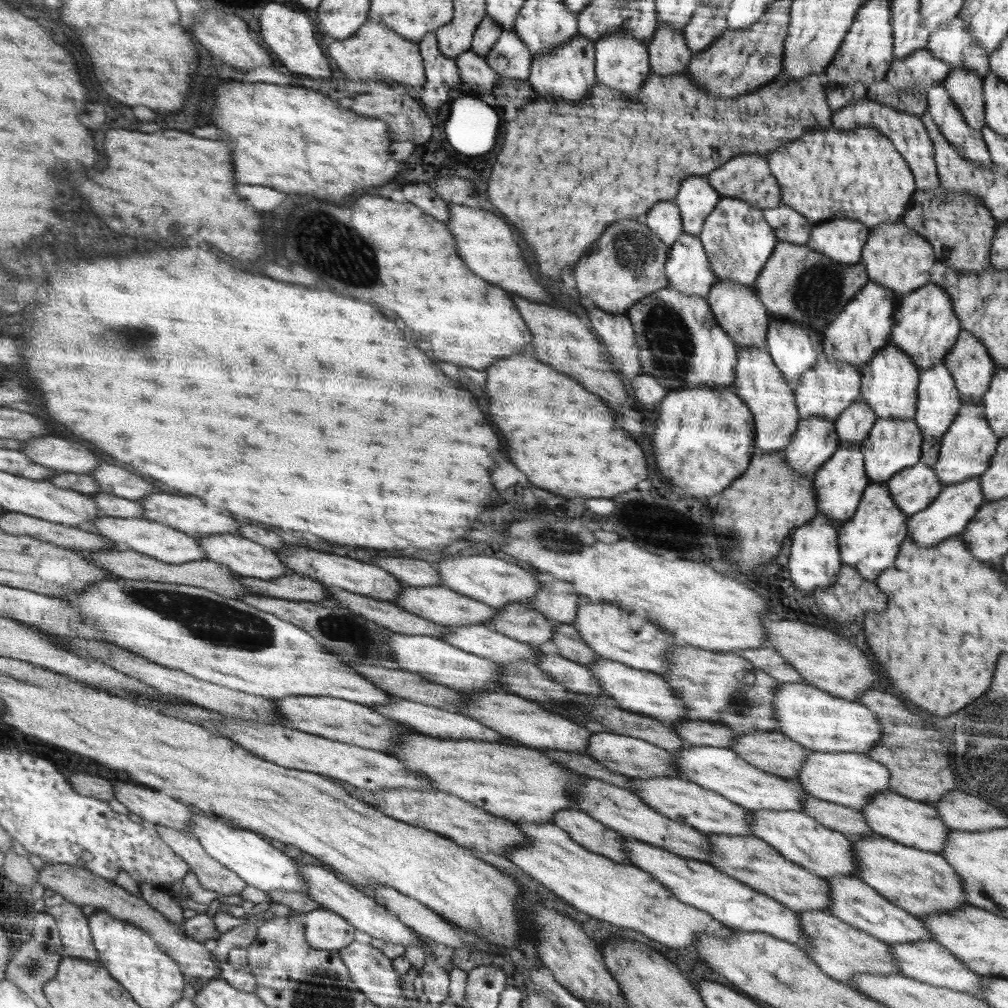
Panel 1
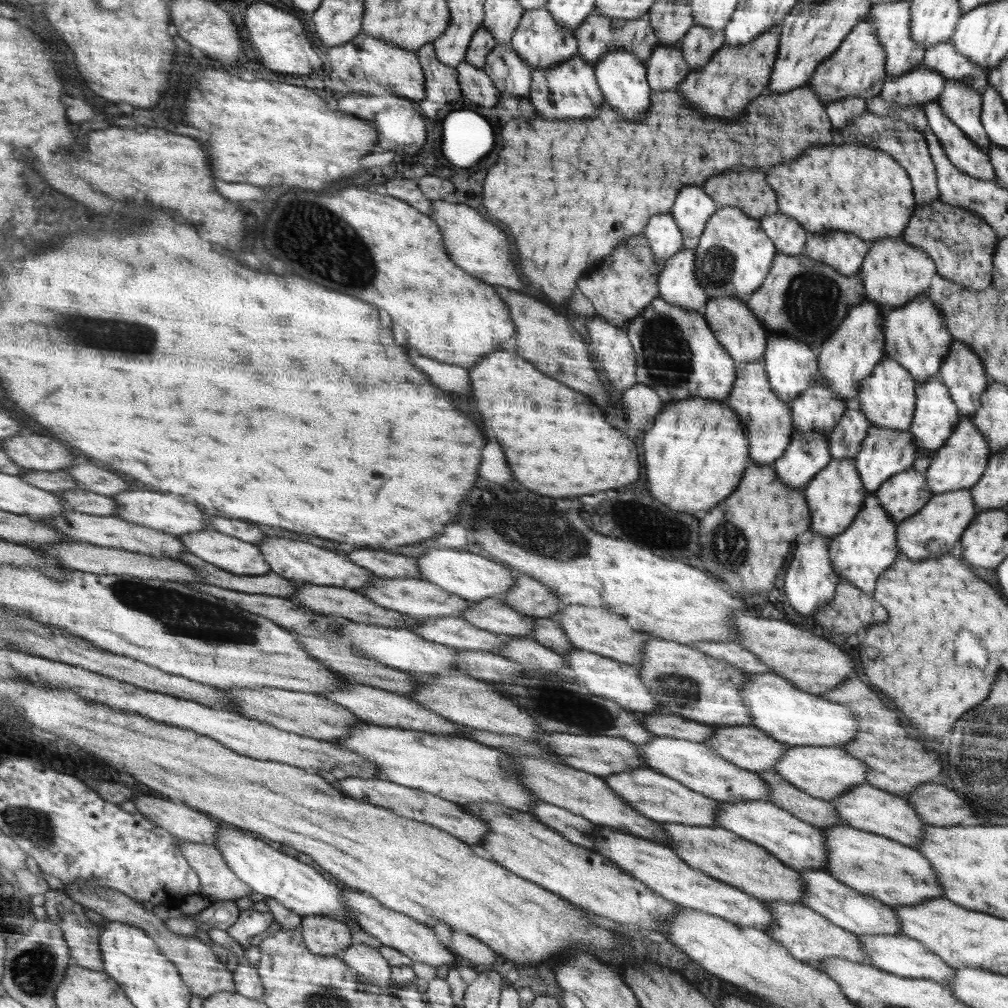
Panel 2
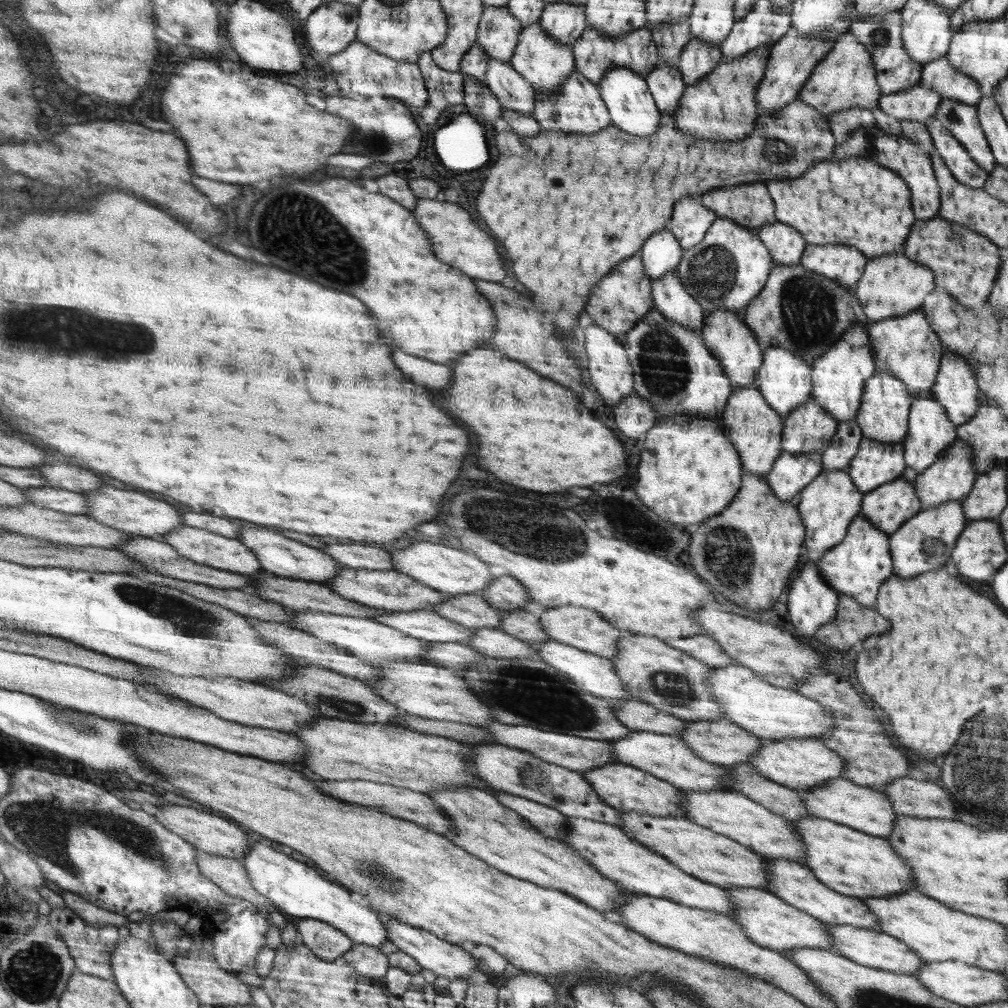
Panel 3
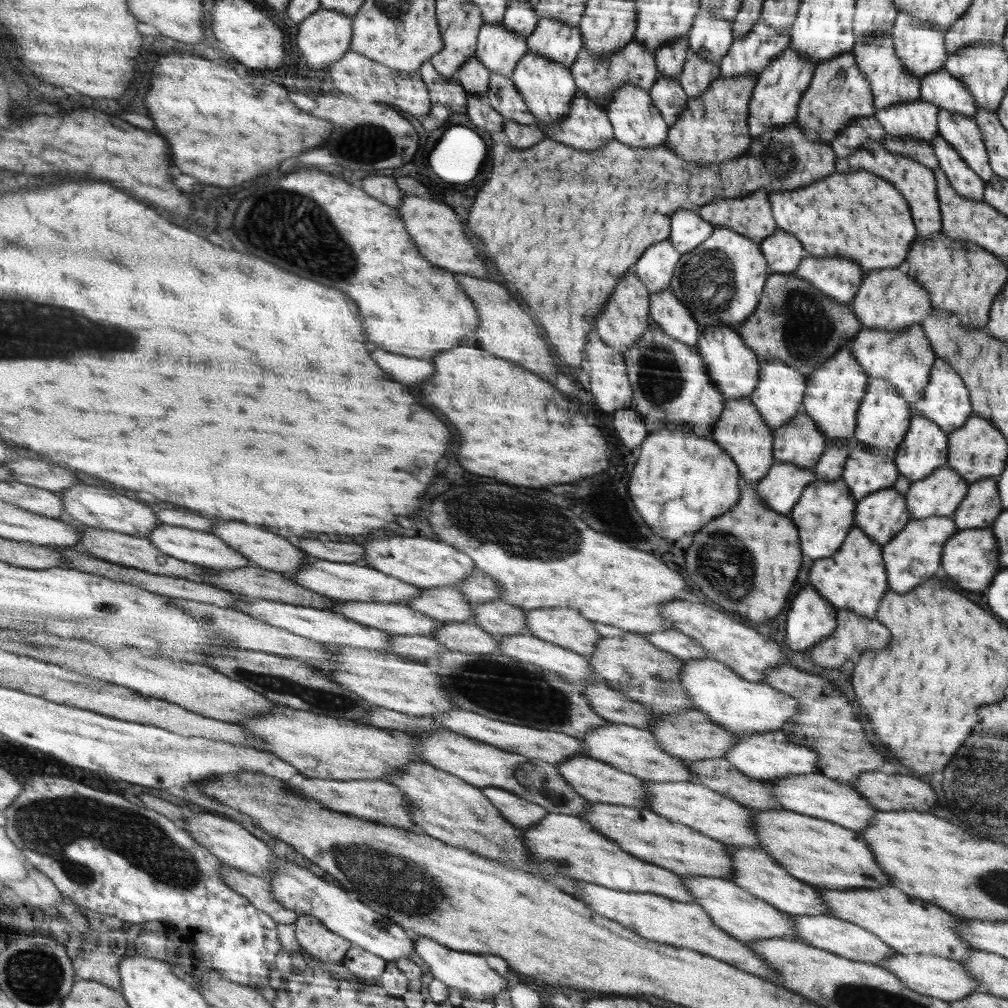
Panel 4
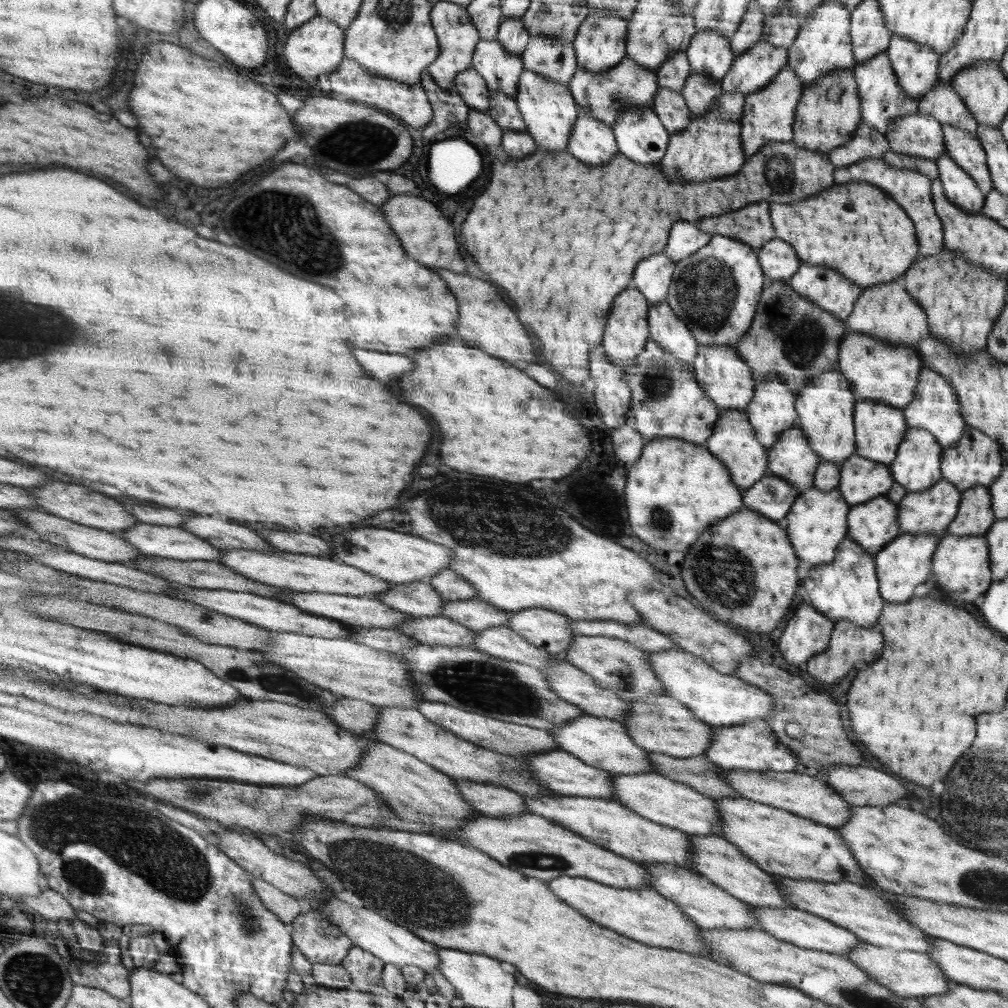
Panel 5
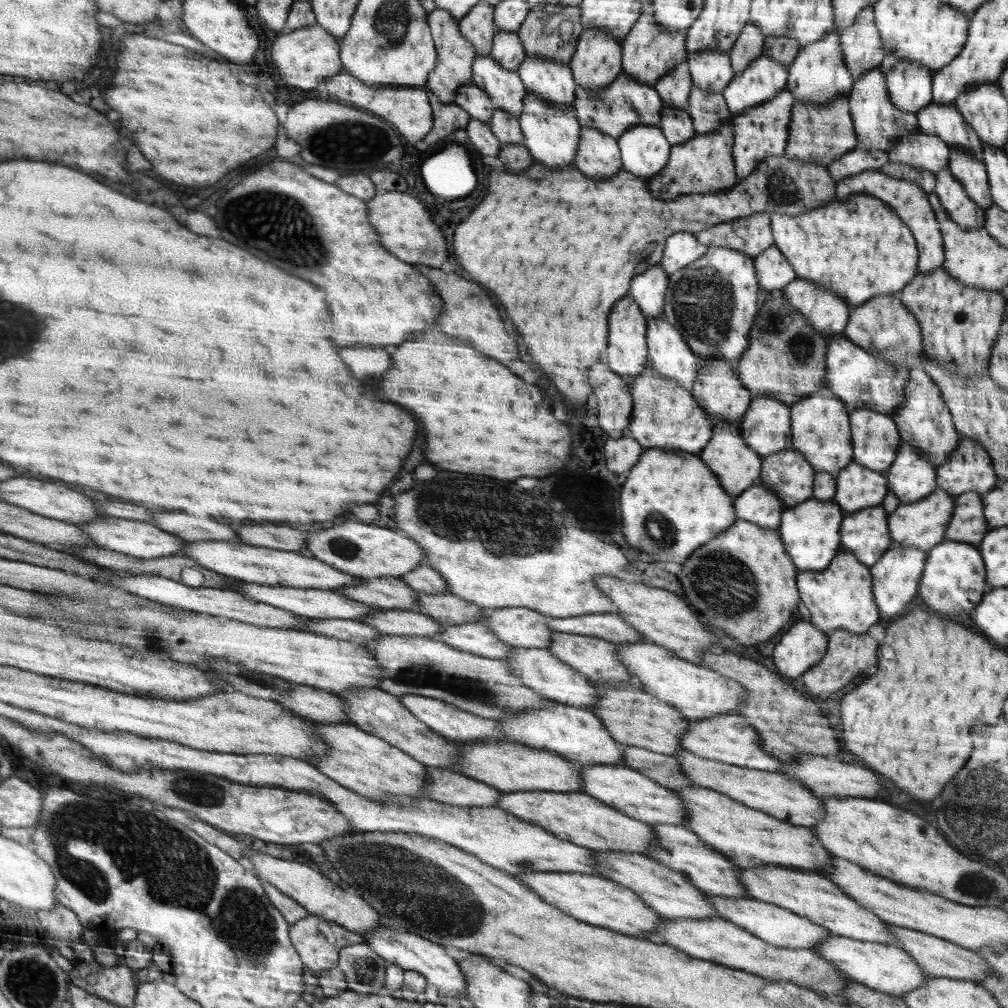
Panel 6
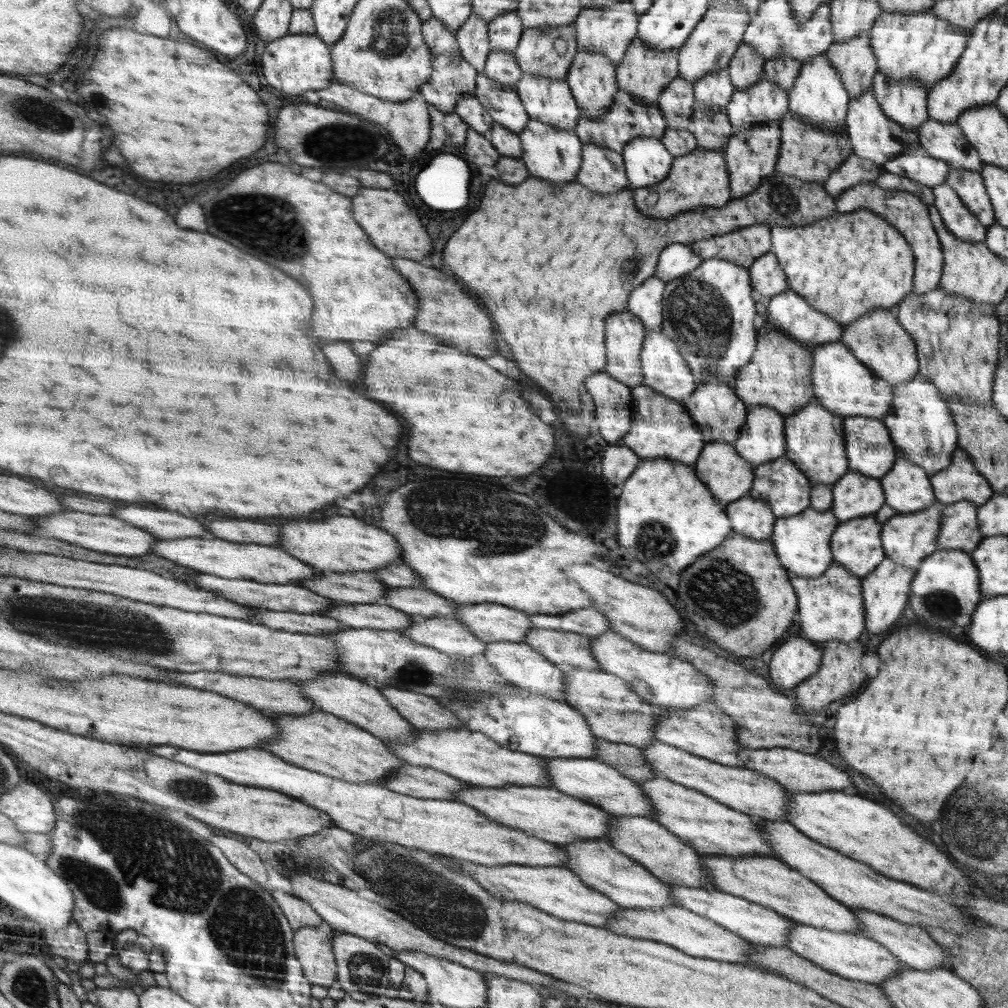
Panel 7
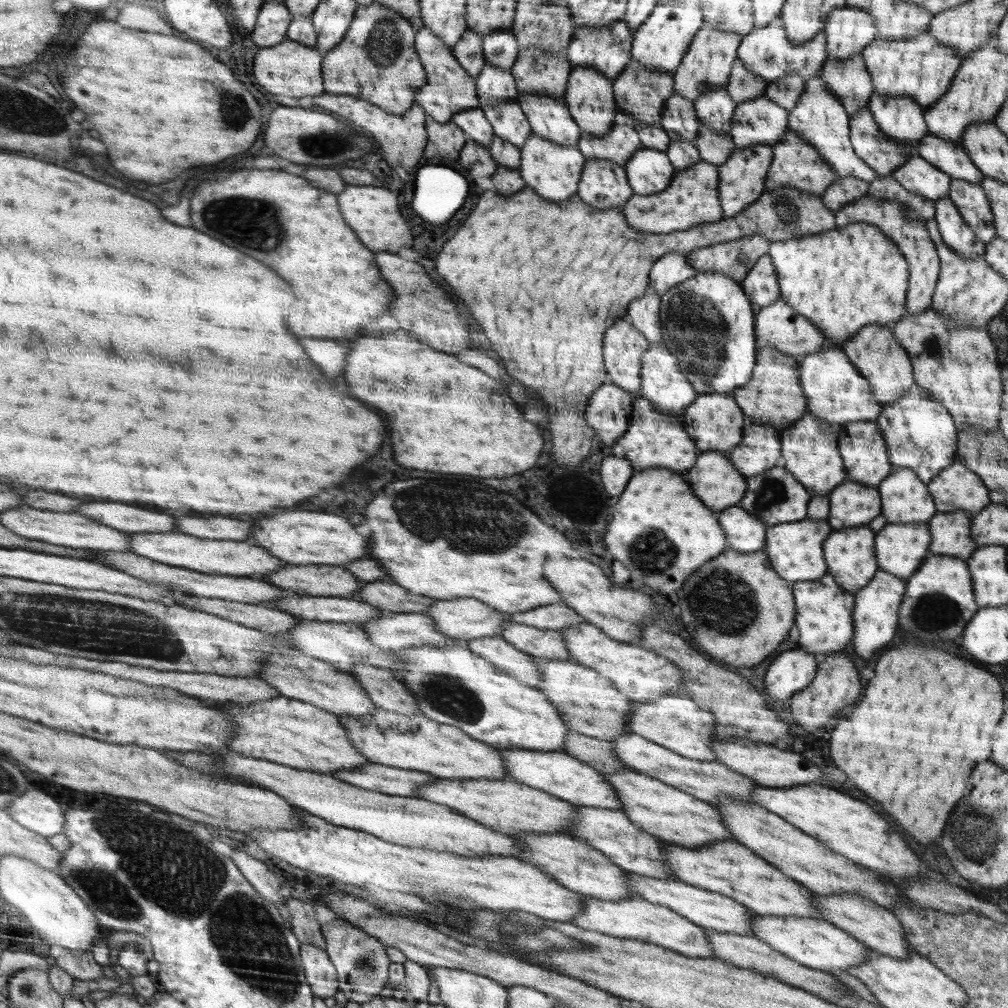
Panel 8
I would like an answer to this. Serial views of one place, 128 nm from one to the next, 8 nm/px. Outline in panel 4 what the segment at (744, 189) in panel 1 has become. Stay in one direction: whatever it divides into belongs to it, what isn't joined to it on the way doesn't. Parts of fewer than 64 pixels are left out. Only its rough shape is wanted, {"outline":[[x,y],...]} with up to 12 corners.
{"outline":[[764,189],[698,211],[759,243],[777,229]]}

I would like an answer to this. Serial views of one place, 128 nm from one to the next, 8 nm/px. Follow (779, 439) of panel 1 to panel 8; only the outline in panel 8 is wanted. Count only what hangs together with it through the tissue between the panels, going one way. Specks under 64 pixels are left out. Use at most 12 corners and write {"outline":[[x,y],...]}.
{"outline":[[703,452],[684,476],[715,513],[740,503],[748,481],[729,455]]}

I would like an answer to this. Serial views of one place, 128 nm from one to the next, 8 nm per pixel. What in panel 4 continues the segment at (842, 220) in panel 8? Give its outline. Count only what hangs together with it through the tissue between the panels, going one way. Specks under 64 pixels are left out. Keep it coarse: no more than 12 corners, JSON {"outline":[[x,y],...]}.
{"outline":[[867,139],[836,172],[870,170],[898,186],[923,239],[941,230],[933,170]]}

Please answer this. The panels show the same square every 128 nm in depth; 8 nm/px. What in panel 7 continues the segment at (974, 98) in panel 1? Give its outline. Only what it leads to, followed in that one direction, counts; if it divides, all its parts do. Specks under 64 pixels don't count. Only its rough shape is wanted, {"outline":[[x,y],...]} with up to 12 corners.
{"outline":[[949,168],[945,180],[987,230],[995,212],[982,175]]}

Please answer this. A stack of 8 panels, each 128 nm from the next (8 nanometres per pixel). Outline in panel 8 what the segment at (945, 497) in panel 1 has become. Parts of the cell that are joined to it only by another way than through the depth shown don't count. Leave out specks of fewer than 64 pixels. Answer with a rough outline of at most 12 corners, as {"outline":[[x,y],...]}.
{"outline":[[880,570],[854,592],[854,651],[870,658],[898,628],[907,581]]}

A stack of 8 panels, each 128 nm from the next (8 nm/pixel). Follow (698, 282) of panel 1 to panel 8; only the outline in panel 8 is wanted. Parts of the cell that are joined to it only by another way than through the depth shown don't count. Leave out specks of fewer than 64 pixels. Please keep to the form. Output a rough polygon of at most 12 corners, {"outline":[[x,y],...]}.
{"outline":[[661,342],[641,358],[638,391],[668,415],[700,396]]}

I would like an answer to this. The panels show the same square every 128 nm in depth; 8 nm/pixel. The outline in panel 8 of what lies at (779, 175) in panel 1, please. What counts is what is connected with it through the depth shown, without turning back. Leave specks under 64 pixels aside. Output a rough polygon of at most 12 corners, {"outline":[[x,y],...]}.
{"outline":[[867,222],[774,241],[781,298],[842,347],[906,314],[909,264]]}

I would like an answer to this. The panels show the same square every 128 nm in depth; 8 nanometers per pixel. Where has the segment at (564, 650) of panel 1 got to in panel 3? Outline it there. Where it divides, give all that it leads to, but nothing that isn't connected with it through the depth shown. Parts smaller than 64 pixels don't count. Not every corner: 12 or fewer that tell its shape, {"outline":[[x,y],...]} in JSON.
{"outline":[[541,604],[500,611],[499,630],[528,644],[550,641]]}

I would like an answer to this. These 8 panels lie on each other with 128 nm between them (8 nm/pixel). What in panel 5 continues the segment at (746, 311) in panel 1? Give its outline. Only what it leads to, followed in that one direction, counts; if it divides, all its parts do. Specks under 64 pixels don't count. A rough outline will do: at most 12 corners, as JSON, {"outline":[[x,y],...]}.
{"outline":[[702,345],[693,370],[723,409],[753,400],[754,374],[736,346]]}

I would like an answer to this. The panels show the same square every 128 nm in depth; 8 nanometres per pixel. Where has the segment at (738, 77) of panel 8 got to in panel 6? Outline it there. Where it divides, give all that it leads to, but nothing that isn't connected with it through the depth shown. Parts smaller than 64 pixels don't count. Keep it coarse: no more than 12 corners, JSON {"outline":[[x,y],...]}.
{"outline":[[752,21],[729,50],[735,74],[763,54],[765,36]]}

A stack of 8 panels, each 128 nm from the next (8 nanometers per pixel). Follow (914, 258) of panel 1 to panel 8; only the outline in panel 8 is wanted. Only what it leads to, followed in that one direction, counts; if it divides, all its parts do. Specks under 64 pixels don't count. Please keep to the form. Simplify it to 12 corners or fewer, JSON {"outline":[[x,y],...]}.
{"outline":[[886,325],[841,347],[884,406],[916,384],[905,348]]}

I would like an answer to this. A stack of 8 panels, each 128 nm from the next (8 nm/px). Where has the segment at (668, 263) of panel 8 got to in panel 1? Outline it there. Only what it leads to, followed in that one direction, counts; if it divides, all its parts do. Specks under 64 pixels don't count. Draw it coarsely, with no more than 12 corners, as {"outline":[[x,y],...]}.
{"outline":[[706,176],[685,178],[674,200],[698,236],[721,198]]}

